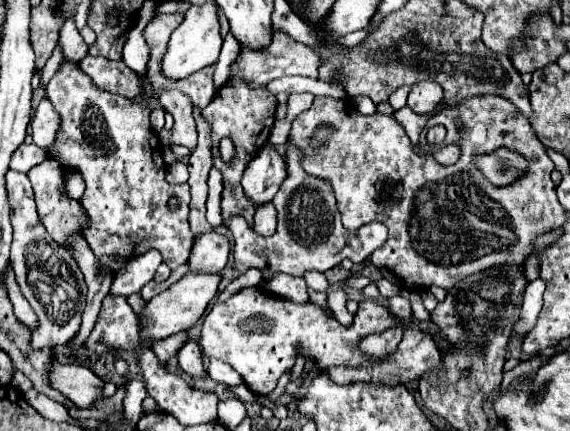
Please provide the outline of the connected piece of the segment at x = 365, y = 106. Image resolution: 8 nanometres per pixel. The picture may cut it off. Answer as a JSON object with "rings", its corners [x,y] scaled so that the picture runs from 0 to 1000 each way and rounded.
{"rings":[[[628,223],[618,227],[623,253],[637,267],[651,267],[660,260],[660,241],[646,223]]]}

